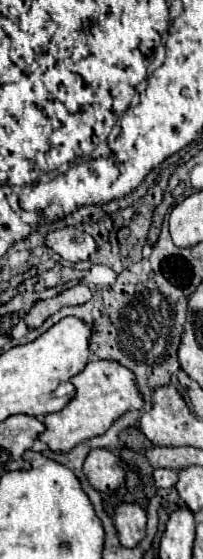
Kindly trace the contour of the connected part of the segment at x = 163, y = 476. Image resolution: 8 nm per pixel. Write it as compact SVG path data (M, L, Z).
M157 468L153 472L153 482L157 488L171 488L177 482L177 470L165 470L165 468Z

